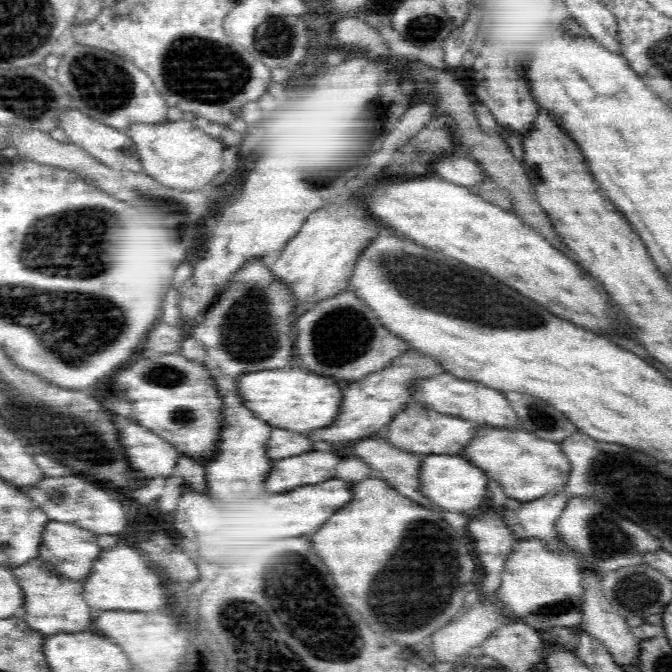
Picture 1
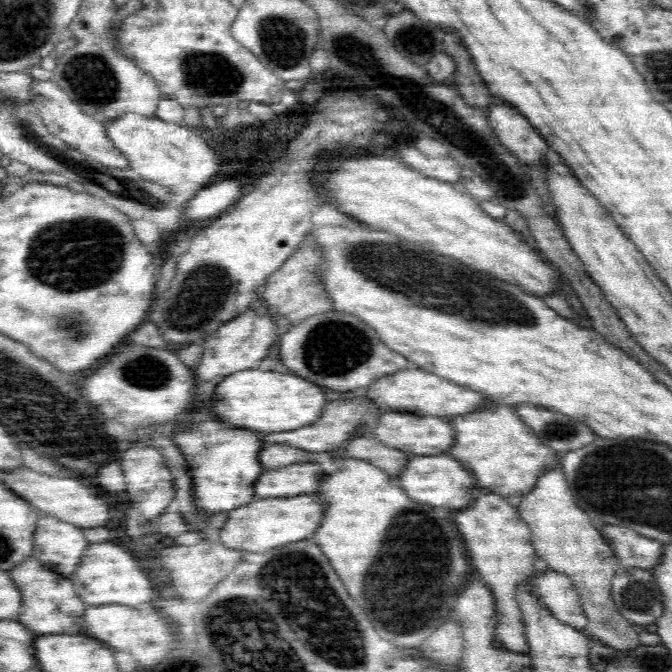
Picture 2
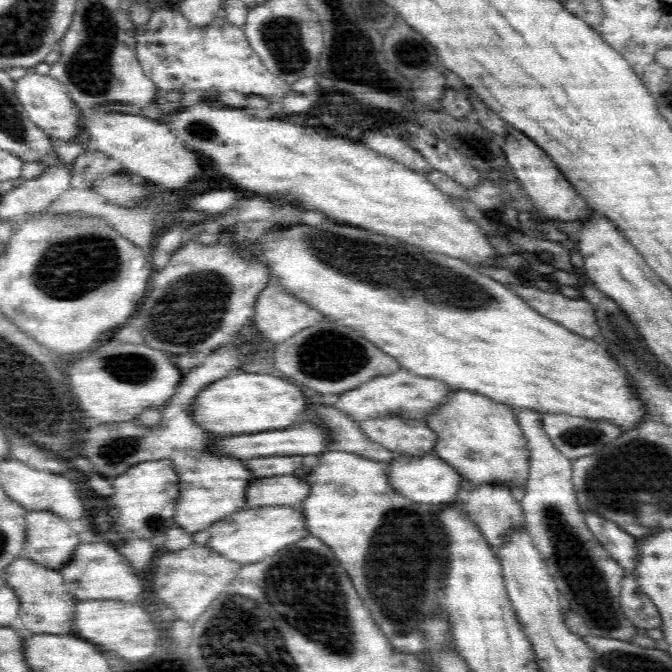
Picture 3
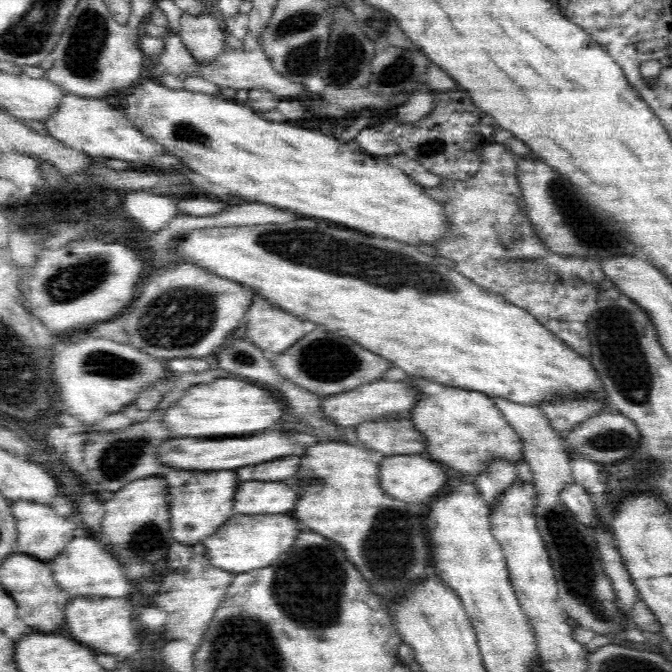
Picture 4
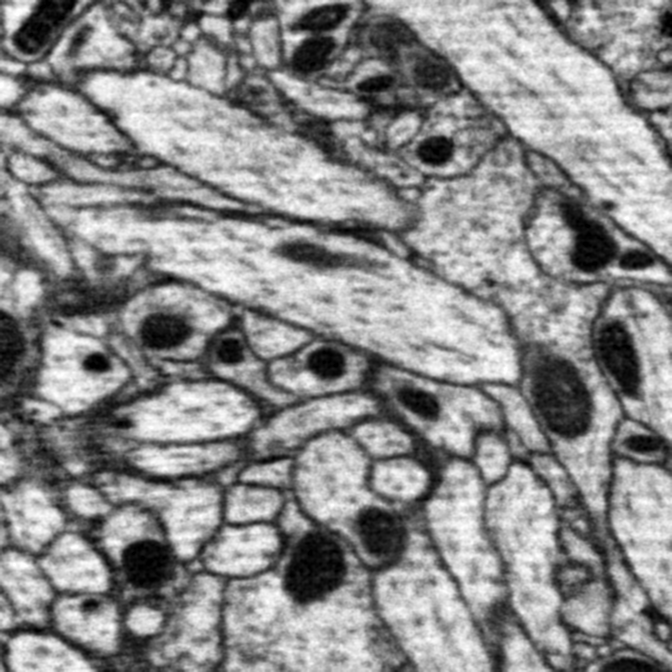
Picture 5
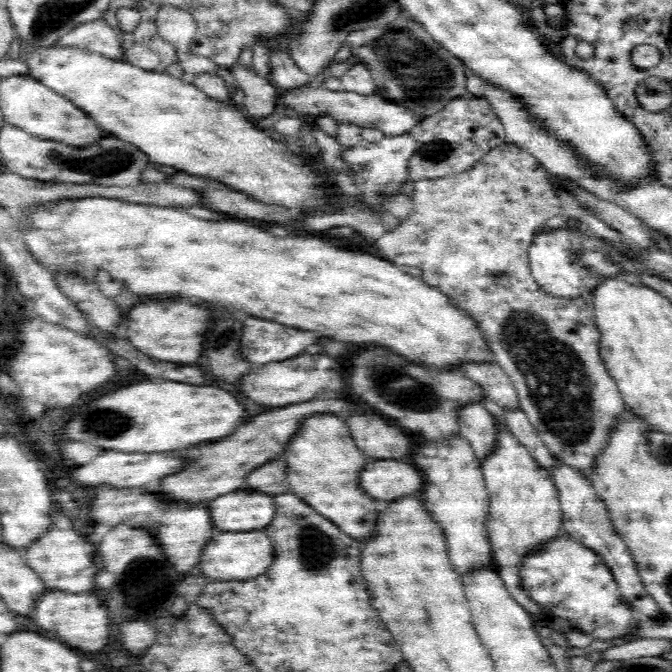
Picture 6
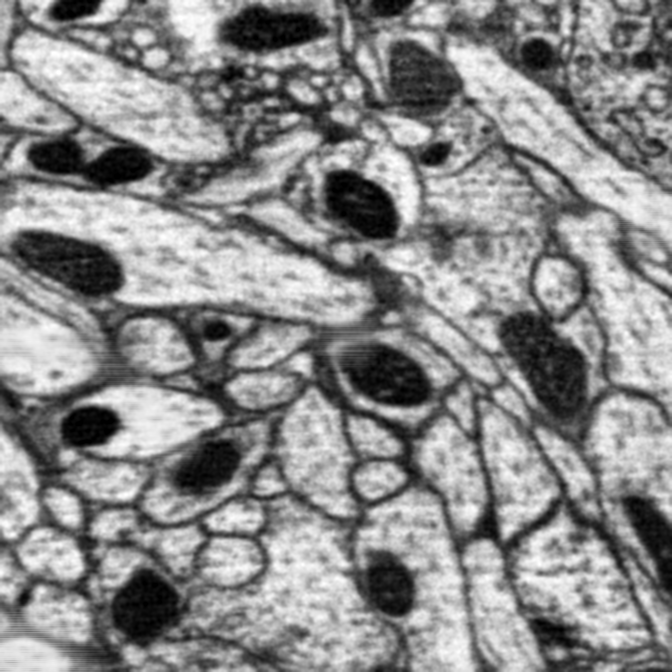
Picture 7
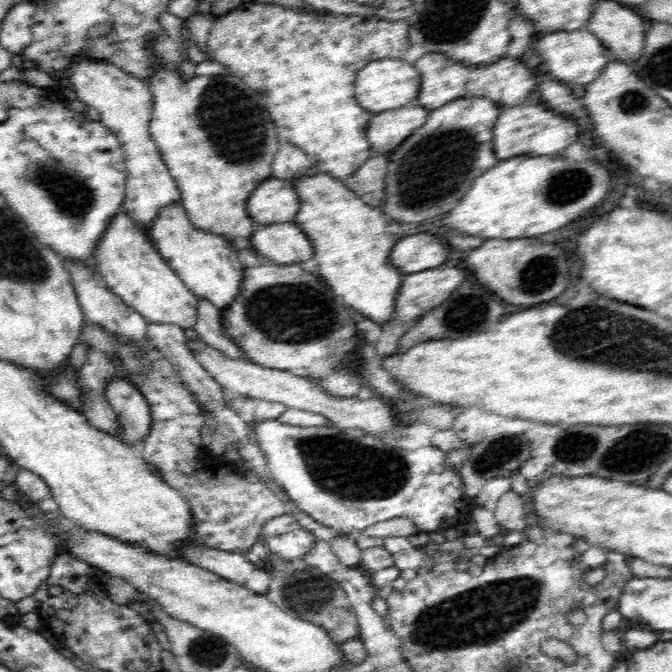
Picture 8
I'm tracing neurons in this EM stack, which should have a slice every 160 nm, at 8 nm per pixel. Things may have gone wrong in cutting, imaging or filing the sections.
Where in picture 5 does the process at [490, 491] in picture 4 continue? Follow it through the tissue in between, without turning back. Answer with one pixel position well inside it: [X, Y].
[492, 457]

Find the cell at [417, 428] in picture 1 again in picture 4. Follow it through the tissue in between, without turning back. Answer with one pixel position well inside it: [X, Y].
[393, 439]

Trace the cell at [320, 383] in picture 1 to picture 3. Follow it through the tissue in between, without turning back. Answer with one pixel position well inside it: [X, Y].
[242, 404]

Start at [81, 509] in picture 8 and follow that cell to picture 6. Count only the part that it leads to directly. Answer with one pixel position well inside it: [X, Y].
[664, 376]

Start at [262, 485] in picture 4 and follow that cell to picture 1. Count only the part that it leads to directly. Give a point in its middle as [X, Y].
[311, 468]

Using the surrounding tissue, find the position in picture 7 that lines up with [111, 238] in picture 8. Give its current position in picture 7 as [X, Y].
[531, 485]

